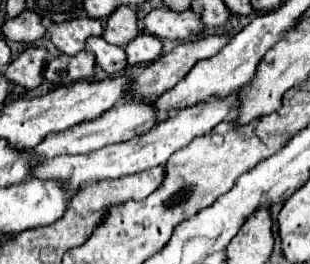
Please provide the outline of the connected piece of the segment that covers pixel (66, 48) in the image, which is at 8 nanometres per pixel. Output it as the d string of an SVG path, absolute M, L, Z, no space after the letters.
M69 19L63 23L51 23L47 33L51 35L51 43L65 55L75 55L85 49L85 39L91 35L101 35L105 31L103 19Z

